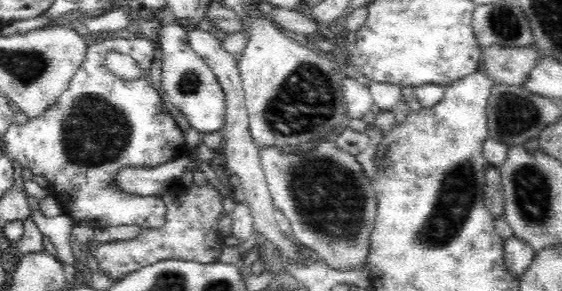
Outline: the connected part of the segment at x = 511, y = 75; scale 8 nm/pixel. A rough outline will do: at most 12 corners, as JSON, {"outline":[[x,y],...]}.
{"outline":[[530,46],[483,48],[497,83],[521,86],[539,61]]}

